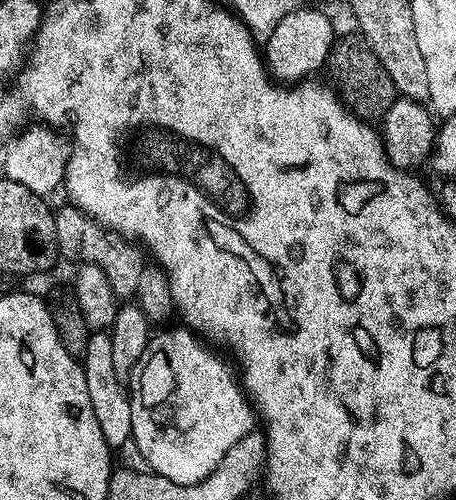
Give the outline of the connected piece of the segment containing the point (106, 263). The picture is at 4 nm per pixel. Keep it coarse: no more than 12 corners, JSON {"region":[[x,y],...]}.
{"region":[[78,206],[54,211],[60,255],[96,262],[134,299],[145,263],[134,241]]}

